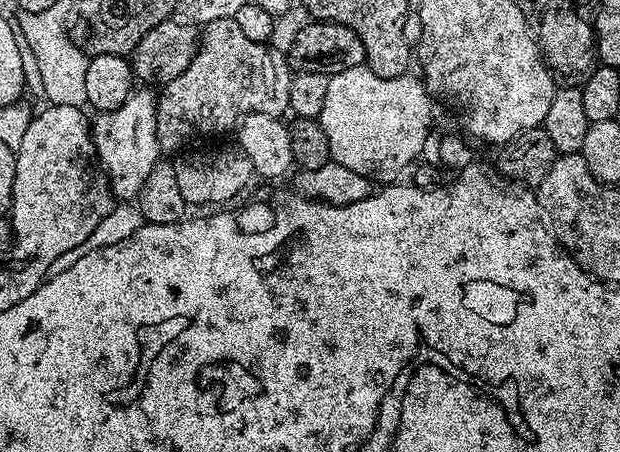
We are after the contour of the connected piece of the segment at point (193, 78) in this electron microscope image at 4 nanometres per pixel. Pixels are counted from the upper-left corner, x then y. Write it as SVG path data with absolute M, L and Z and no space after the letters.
M235 18L203 24L202 42L190 65L158 91L156 132L161 152L183 152L191 139L220 135L231 127L233 130L250 113L283 116L283 111L289 110L288 84L280 80L280 67L268 49L265 44L250 41L238 29Z

